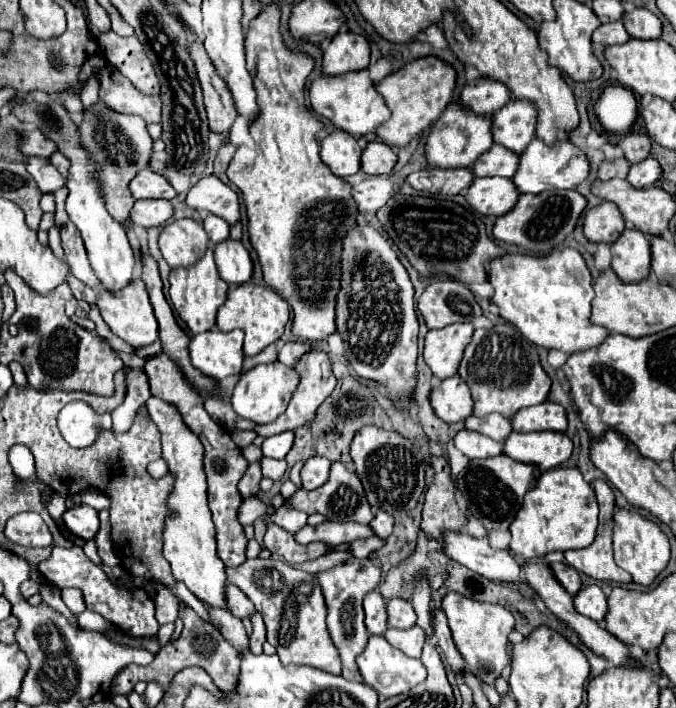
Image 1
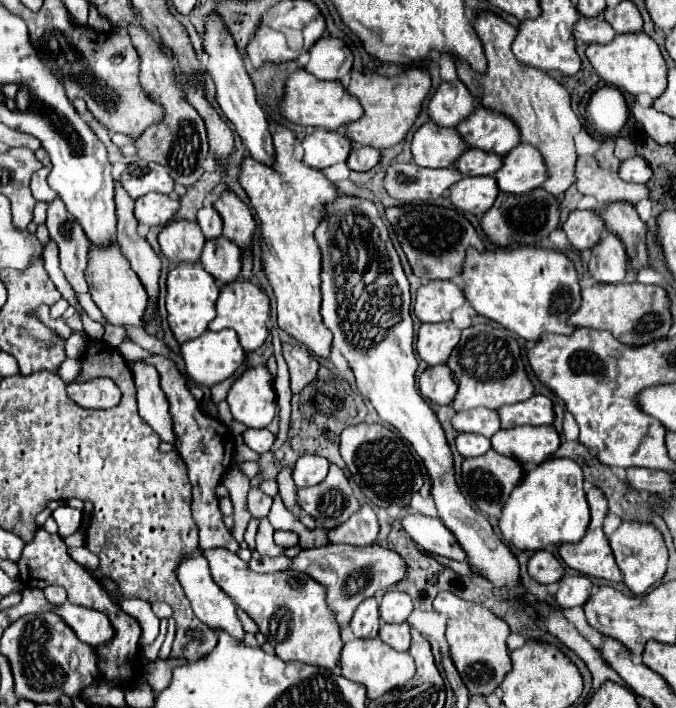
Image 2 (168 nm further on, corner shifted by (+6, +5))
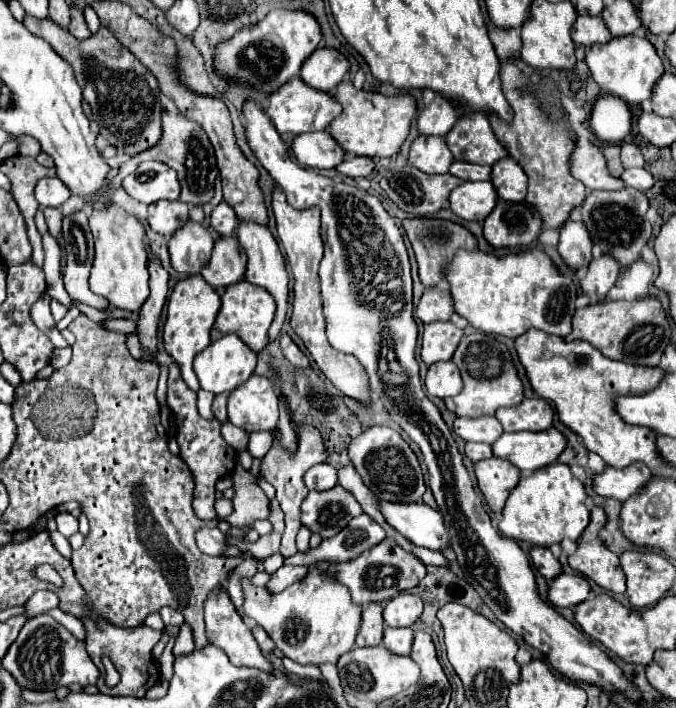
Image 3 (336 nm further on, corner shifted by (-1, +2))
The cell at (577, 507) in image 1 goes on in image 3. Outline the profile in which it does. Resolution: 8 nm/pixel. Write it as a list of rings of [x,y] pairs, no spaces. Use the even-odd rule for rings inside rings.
[[[554,462],[528,476],[522,476],[518,486],[510,492],[498,524],[500,532],[508,538],[530,542],[534,546],[550,546],[564,538],[578,540],[590,522],[590,510],[586,508],[584,484],[570,472],[566,464]]]

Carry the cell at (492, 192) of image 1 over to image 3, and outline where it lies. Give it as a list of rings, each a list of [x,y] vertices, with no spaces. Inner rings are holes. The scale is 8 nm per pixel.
[[[464,182],[450,192],[450,210],[462,220],[482,222],[496,204],[496,190],[490,182]]]

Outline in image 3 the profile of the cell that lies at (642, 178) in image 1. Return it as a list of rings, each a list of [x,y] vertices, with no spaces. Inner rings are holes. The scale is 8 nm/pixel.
[[[630,168],[630,170],[624,170],[624,174],[620,178],[624,180],[626,186],[632,186],[636,190],[648,190],[654,184],[654,178],[652,178],[652,174],[646,168]]]

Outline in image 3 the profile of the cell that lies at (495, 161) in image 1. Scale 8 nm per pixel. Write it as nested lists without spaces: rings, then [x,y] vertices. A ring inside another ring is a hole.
[[[454,162],[450,166],[450,174],[458,176],[460,180],[488,180],[490,172],[490,166],[476,166],[470,162]]]

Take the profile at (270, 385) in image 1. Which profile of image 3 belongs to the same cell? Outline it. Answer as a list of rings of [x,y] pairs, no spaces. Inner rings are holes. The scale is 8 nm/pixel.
[[[252,374],[228,398],[228,422],[246,430],[272,430],[278,424],[278,396],[266,376]]]

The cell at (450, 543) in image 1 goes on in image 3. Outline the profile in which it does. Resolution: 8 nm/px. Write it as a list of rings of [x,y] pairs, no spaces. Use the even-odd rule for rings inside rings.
[[[380,500],[380,512],[396,532],[416,546],[440,552],[448,544],[442,514],[428,504],[400,504]]]

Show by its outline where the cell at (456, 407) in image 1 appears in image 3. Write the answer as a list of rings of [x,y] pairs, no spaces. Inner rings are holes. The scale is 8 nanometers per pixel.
[[[454,362],[432,364],[426,372],[424,386],[430,396],[438,396],[438,398],[456,396],[462,390],[462,378],[458,366]]]

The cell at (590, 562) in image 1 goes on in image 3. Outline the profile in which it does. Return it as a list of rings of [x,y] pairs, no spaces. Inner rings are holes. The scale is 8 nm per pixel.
[[[598,538],[578,542],[578,550],[568,558],[568,564],[572,570],[578,570],[604,590],[614,594],[626,592],[626,578],[618,556],[610,552]]]

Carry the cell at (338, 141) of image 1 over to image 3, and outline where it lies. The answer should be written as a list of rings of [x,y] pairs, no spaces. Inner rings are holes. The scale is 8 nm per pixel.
[[[326,130],[298,134],[292,142],[292,152],[300,166],[320,168],[320,170],[338,166],[344,156],[344,150],[336,146],[336,140]]]

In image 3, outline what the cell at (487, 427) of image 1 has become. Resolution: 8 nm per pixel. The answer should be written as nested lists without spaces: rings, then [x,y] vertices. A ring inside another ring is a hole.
[[[496,416],[456,418],[452,430],[464,442],[486,442],[486,444],[494,444],[502,436],[502,426],[496,420]]]

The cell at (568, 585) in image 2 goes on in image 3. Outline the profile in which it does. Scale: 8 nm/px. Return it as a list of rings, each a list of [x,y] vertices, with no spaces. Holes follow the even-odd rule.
[[[562,572],[548,586],[548,600],[554,606],[562,606],[562,608],[574,608],[576,604],[584,602],[588,594],[590,594],[590,586],[586,578],[574,574]]]

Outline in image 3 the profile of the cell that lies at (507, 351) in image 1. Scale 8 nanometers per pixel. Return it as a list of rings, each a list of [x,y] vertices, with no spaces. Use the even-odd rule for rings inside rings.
[[[474,332],[470,336],[464,336],[454,352],[452,362],[460,368],[464,388],[458,396],[446,398],[444,402],[446,408],[456,416],[466,416],[466,418],[494,416],[500,406],[516,406],[520,400],[524,400],[522,382],[512,364],[510,352],[502,342],[496,340],[494,334]]]

